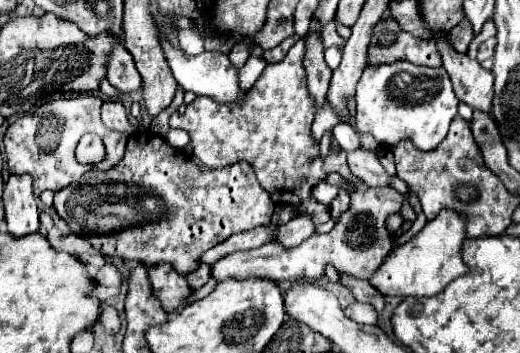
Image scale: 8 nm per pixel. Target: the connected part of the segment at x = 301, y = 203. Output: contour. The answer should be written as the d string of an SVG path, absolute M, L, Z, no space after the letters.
M300 39L300 41L298 41L298 43L288 51L288 55L286 55L284 61L280 61L280 63L272 63L272 65L266 65L266 69L262 71L258 83L252 87L252 91L250 91L250 93L248 93L240 103L218 103L218 101L214 101L214 99L196 97L196 99L186 107L184 113L180 114L176 111L171 115L169 125L171 128L183 129L188 133L188 135L190 135L190 143L192 143L192 147L194 147L194 157L196 157L200 163L204 163L206 167L210 167L210 169L218 169L218 167L234 165L234 163L238 163L238 161L246 161L246 163L250 163L250 165L254 167L254 171L256 171L256 177L258 177L260 185L270 193L274 205L292 205L292 207L296 209L298 215L308 215L316 225L320 225L320 223L326 223L326 221L330 219L330 209L328 209L328 205L322 205L322 203L316 201L316 197L312 195L312 189L314 189L320 181L326 181L326 177L328 177L330 173L340 173L342 177L348 177L348 163L346 163L346 153L344 153L344 149L342 149L340 153L336 153L336 151L330 149L326 161L320 159L320 143L316 143L316 141L312 139L312 121L314 121L314 113L316 113L316 109L314 109L314 99L310 97L308 87L306 87L306 73L304 73L304 67L302 67L302 55L304 55L304 39Z

